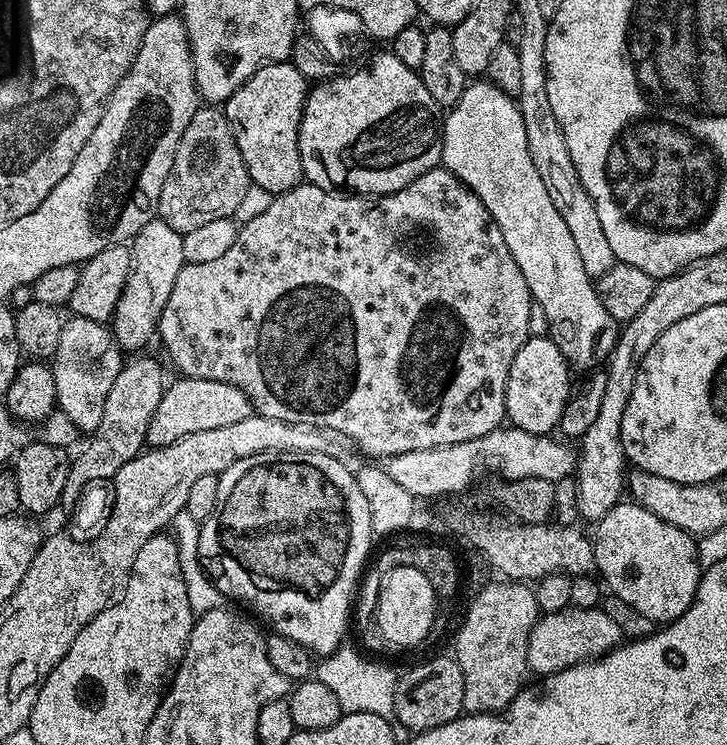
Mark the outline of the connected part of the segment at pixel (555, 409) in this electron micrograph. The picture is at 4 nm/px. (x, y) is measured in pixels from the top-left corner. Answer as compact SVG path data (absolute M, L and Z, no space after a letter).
M536 334L529 335L527 342L514 354L514 362L510 362L510 378L506 382L506 406L504 411L507 419L515 427L532 435L547 436L557 431L560 419L562 418L562 406L566 406L568 389L570 387L570 369L568 363L564 360L562 350L547 335Z

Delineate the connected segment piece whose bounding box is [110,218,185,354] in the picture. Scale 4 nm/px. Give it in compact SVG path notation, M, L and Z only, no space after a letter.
M159 218L146 222L146 226L142 226L140 233L131 241L130 247L132 269L122 290L122 298L118 298L118 306L112 315L110 327L116 345L125 353L136 354L141 351L139 348L147 346L151 336L153 339L157 335L160 315L185 263L181 233L173 230L166 221Z

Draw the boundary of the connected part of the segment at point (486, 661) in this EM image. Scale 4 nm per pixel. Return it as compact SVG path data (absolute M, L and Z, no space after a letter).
M490 582L485 588L479 589L456 632L456 652L454 658L462 670L462 682L464 683L464 712L495 712L505 711L511 704L521 688L525 687L529 679L528 659L526 658L526 646L530 642L530 630L540 619L542 613L536 593L524 582Z

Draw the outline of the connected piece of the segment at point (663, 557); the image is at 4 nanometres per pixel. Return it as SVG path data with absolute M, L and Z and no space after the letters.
M635 502L615 504L595 528L596 536L591 541L596 567L599 575L604 575L611 595L622 598L638 614L646 614L660 626L686 614L702 575L698 544L691 534L670 526L670 522Z

